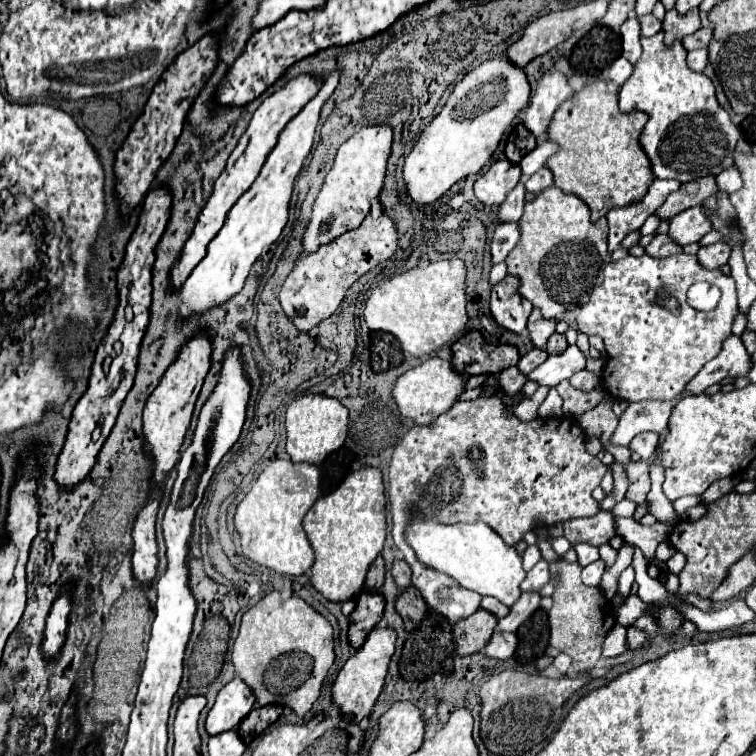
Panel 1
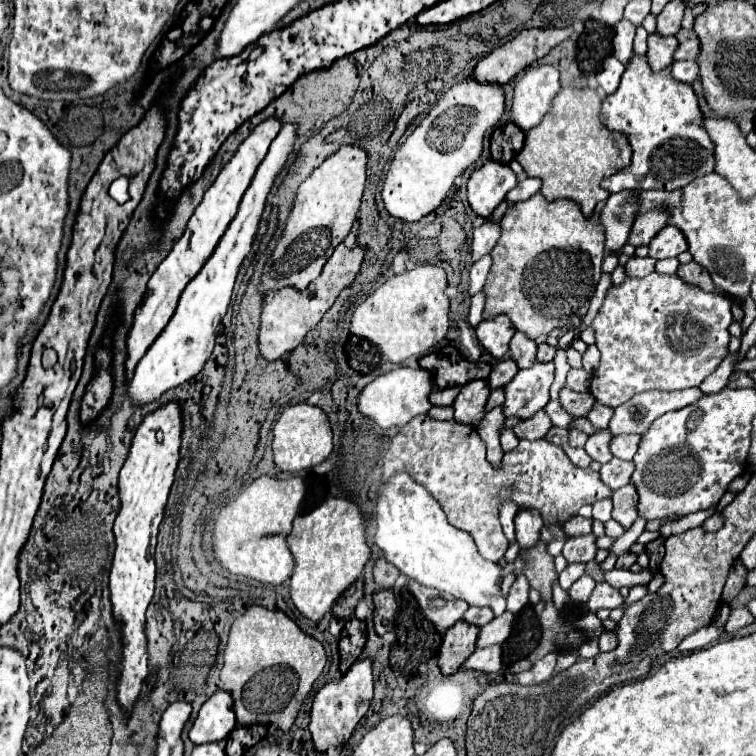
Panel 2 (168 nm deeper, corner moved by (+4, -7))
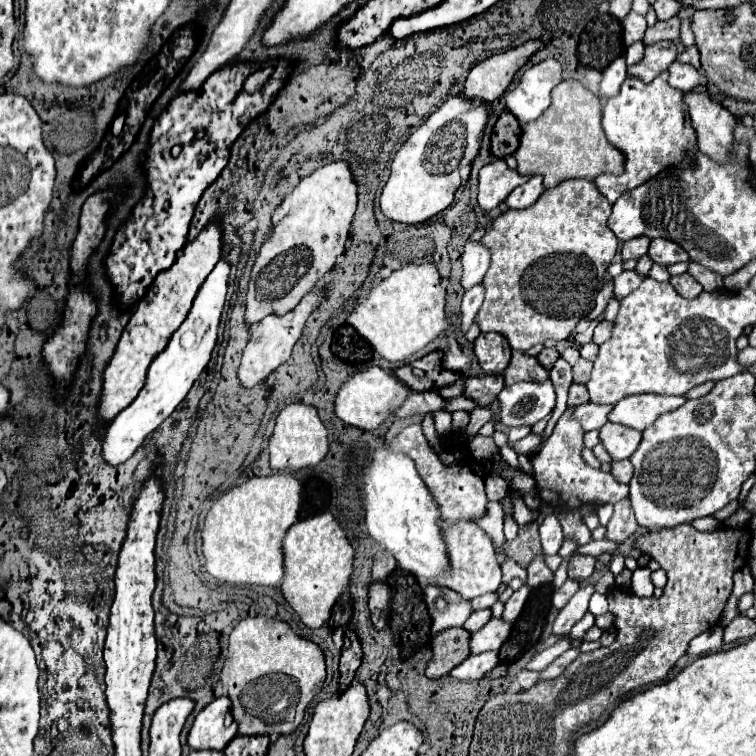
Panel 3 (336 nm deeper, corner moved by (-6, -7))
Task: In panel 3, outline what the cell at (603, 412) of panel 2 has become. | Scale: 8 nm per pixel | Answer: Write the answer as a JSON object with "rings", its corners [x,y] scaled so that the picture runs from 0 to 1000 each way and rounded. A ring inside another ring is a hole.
{"rings":[[[770,534],[757,540],[754,553],[762,556],[775,571],[778,569],[794,569],[804,558],[804,548],[810,545],[810,534]]]}

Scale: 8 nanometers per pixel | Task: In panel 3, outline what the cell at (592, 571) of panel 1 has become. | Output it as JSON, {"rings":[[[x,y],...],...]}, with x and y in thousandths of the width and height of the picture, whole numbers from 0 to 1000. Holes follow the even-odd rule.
{"rings":[[[775,772],[757,788],[757,794],[741,807],[741,812],[738,812],[735,823],[733,823],[733,839],[751,839],[754,836],[754,831],[775,812],[778,794],[780,794],[780,788],[786,783],[788,783],[786,775]]]}

